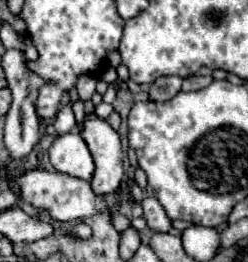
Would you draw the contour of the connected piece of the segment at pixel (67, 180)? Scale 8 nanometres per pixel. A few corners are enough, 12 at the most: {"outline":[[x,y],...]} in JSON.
{"outline":[[43,169],[17,177],[21,195],[57,221],[91,217],[125,193],[95,197],[87,181]]}

